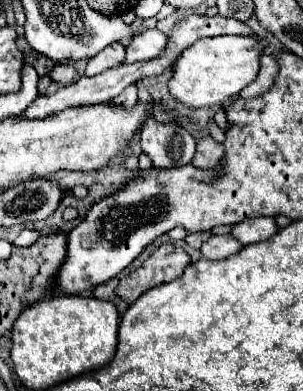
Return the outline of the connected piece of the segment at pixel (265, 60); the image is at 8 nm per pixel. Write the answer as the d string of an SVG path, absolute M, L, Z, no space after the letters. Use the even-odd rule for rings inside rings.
M262 54L260 58L260 70L257 78L255 78L255 82L253 82L251 86L245 86L245 88L239 92L239 96L251 98L251 96L263 94L265 90L269 90L271 80L273 80L275 74L277 74L277 64L275 64L275 60L273 60L269 54Z

